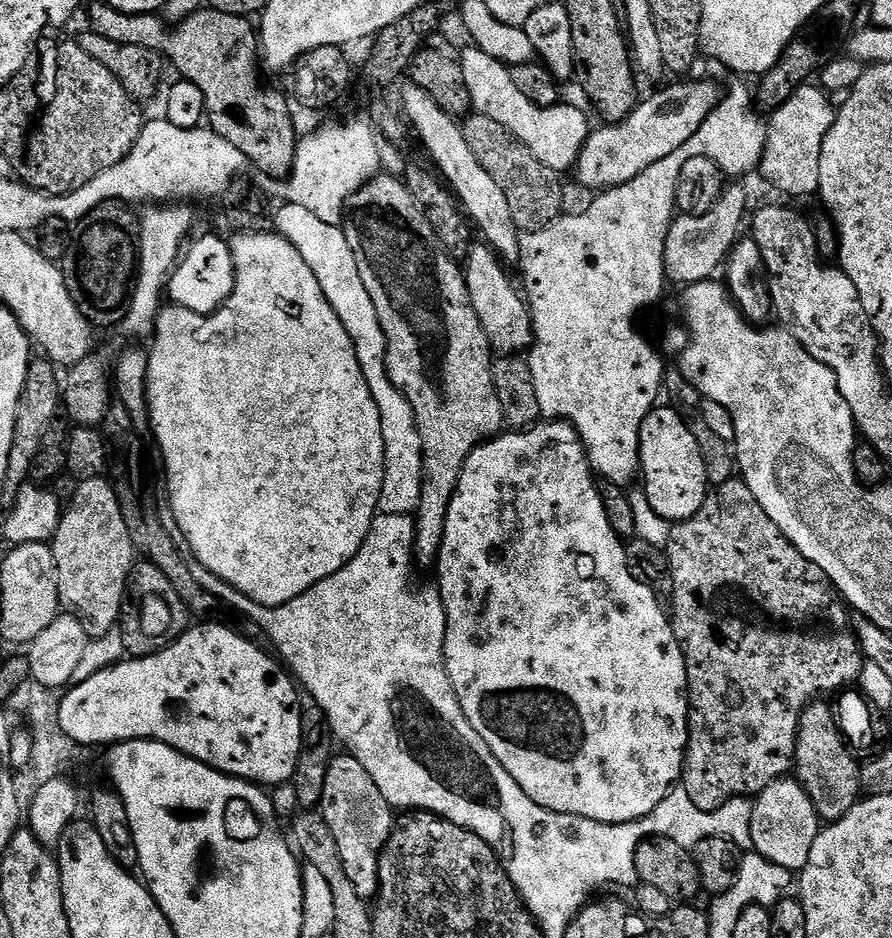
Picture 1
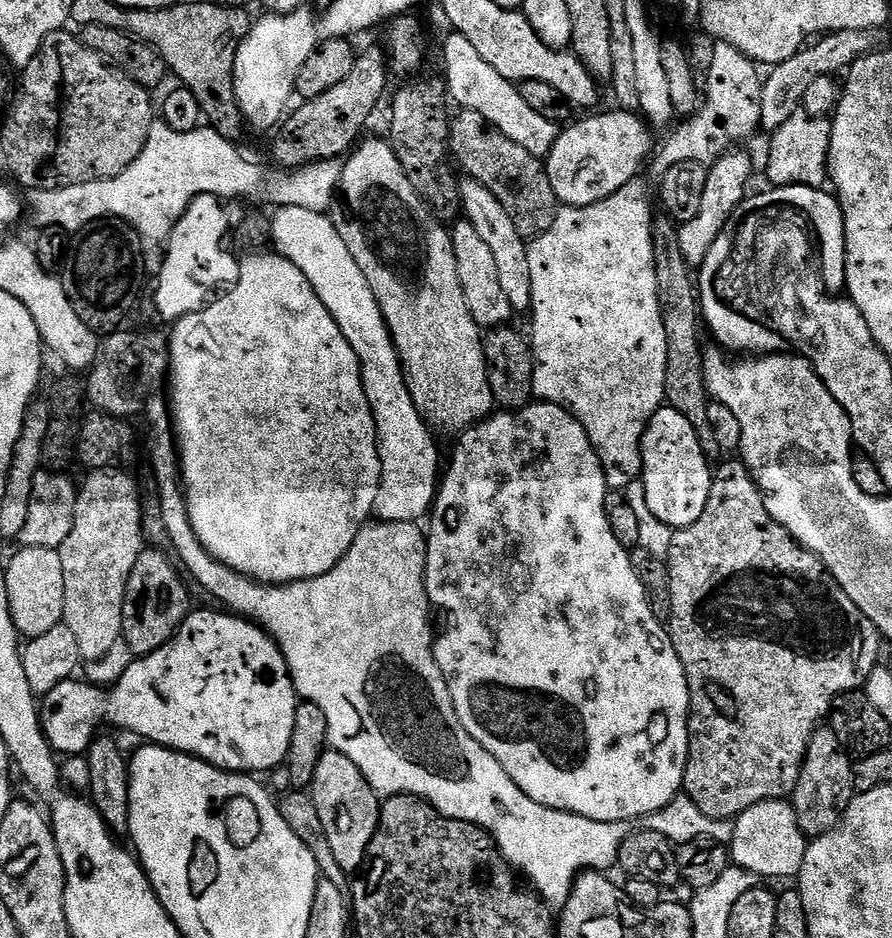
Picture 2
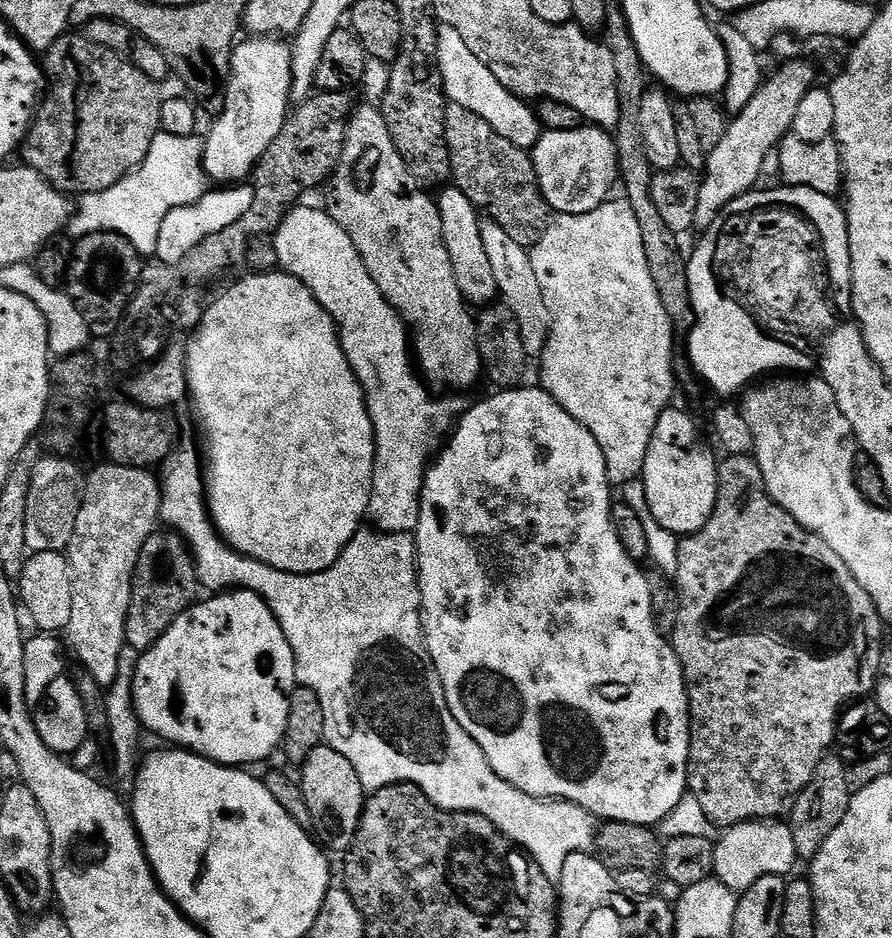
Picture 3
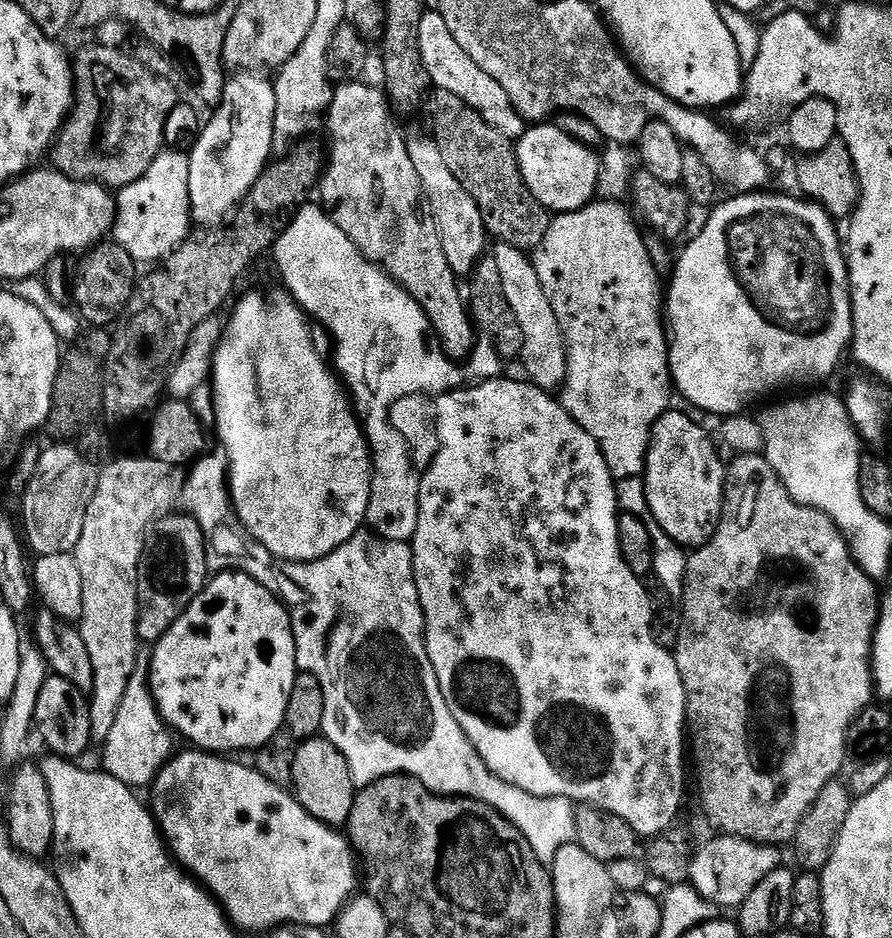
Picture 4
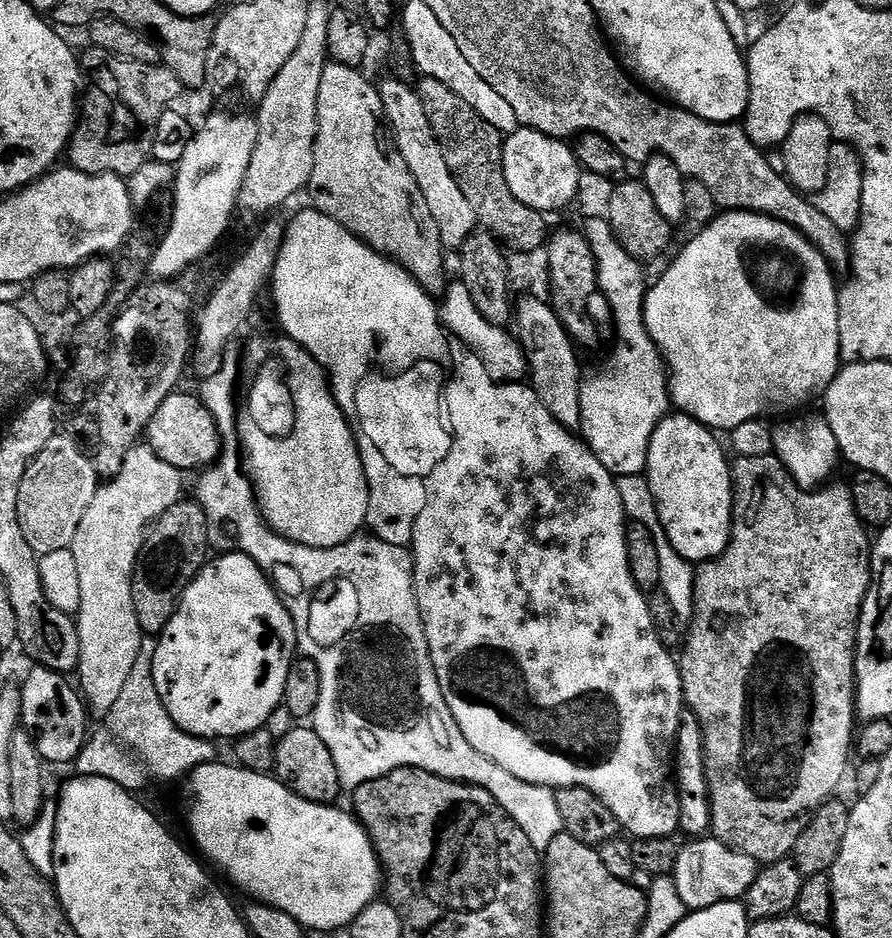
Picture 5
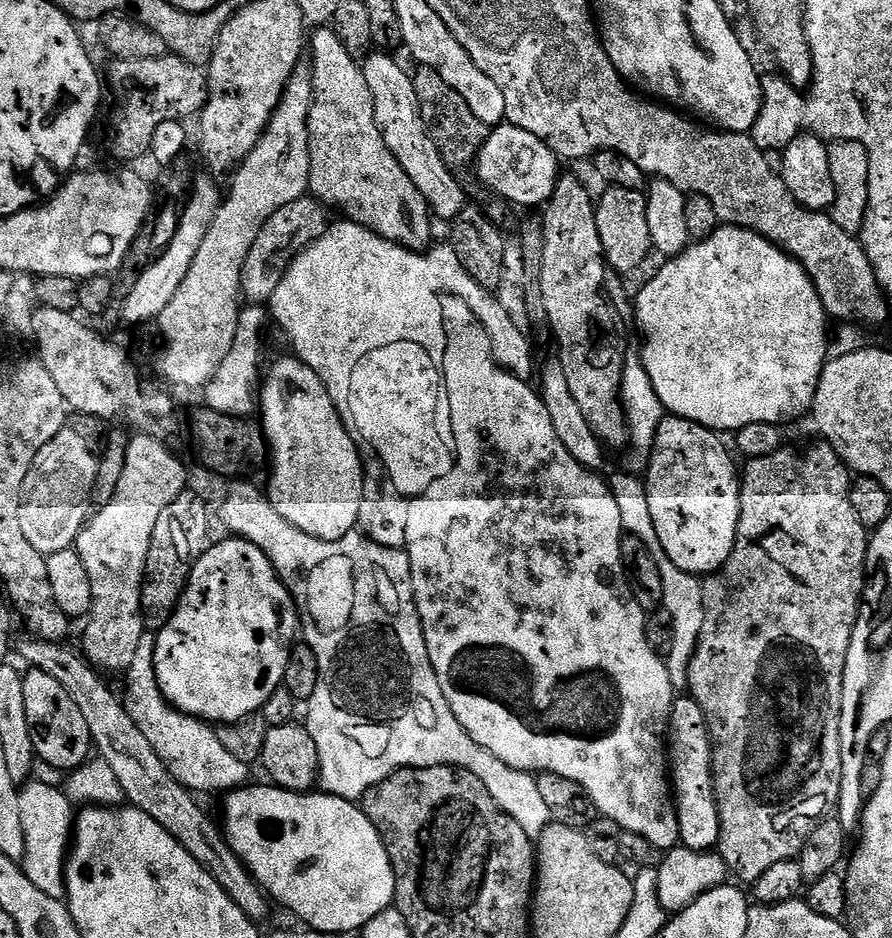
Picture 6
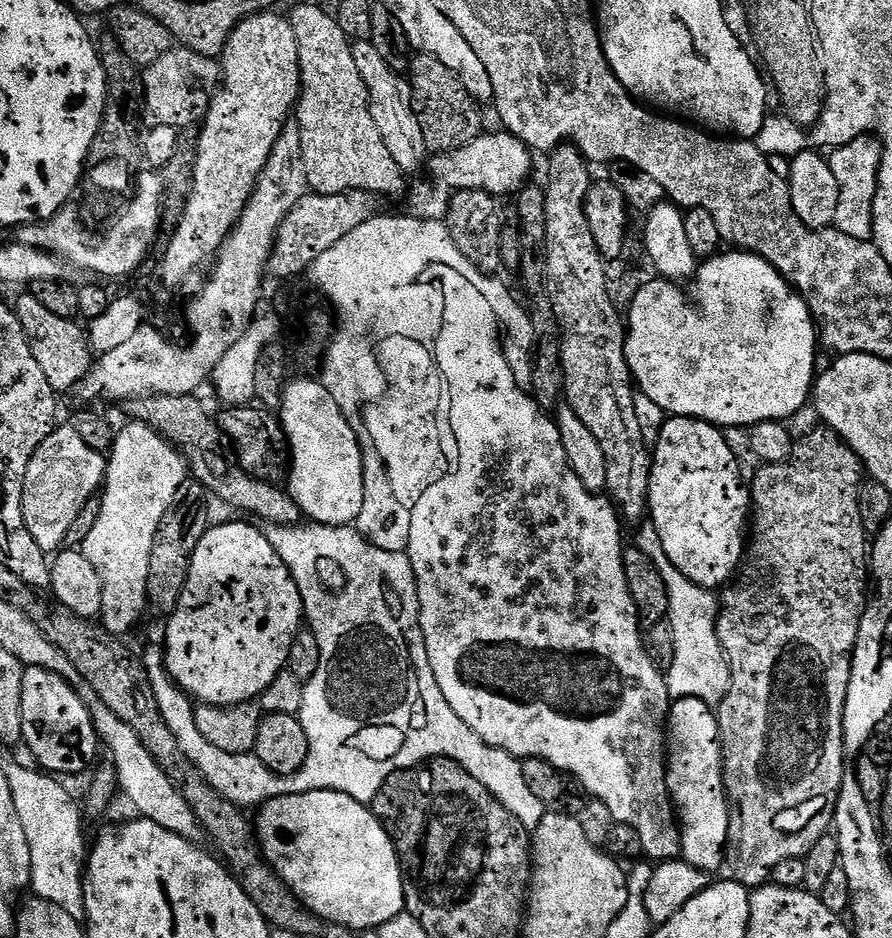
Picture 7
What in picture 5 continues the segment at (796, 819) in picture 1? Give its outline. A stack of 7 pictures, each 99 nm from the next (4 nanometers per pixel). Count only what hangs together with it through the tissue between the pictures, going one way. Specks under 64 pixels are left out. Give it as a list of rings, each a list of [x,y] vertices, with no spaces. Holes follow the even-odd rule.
[[[696,838],[685,843],[678,854],[676,869],[670,873],[685,909],[697,912],[727,900],[743,901],[754,886],[758,865],[754,858],[726,846],[715,838]]]

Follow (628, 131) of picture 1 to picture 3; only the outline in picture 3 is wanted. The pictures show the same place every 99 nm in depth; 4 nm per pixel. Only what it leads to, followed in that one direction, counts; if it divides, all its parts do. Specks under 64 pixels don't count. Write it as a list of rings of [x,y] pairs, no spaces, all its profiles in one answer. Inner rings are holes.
[[[581,126],[561,132],[545,131],[530,155],[545,202],[561,216],[590,214],[590,210],[606,203],[613,195],[612,187],[617,187],[620,167],[616,142],[603,128]]]

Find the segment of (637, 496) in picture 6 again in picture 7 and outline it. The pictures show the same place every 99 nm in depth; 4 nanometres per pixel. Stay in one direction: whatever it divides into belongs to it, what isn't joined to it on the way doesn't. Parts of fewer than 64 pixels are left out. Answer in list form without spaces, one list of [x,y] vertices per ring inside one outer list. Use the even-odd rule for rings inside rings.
[[[650,522],[641,523],[639,528],[640,533],[634,540],[635,547],[641,548],[646,558],[654,562],[668,595],[666,623],[674,634],[674,662],[666,673],[668,695],[678,700],[689,696],[713,706],[719,705],[724,699],[729,678],[728,660],[716,637],[717,593],[690,582],[690,578],[686,578],[686,574],[682,574],[678,566],[670,562],[670,558],[666,558],[666,550],[662,550],[662,538],[658,538],[656,528]]]

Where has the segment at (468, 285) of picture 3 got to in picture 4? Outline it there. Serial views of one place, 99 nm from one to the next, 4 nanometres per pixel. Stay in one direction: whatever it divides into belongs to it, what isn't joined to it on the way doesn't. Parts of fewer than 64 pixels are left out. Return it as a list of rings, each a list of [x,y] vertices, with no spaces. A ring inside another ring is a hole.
[[[409,135],[407,141],[410,162],[414,162],[414,170],[418,170],[418,178],[424,187],[426,207],[436,224],[438,239],[442,241],[442,250],[446,253],[446,262],[450,262],[450,270],[454,270],[457,278],[471,277],[476,265],[485,259],[486,249],[490,244],[490,235],[483,224],[481,211],[446,166],[445,159],[431,135]]]

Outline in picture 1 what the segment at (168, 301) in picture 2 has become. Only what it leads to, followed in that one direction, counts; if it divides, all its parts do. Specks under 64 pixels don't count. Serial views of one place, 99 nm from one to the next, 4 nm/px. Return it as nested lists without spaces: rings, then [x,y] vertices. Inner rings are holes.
[[[206,234],[198,240],[193,239],[185,249],[182,259],[174,268],[168,280],[168,296],[177,307],[192,310],[194,313],[208,316],[216,312],[233,294],[233,288],[236,285],[236,271],[233,268],[233,258],[231,245],[216,236]]]

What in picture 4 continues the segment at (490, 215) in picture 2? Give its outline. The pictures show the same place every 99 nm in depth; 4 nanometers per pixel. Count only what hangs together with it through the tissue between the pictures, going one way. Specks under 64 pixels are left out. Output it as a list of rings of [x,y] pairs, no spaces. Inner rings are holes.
[[[497,243],[495,247],[491,249],[490,259],[498,262],[506,302],[510,302],[510,310],[514,310],[515,316],[518,317],[518,326],[522,326],[519,363],[524,363],[524,372],[528,375],[525,377],[531,384],[543,392],[555,393],[564,386],[568,369],[568,351],[564,345],[564,335],[558,326],[558,318],[554,314],[554,306],[550,306],[550,298],[546,298],[542,282],[538,282],[538,274],[532,265],[531,255],[508,244]]]

